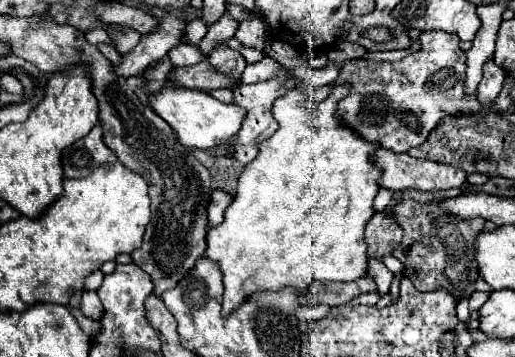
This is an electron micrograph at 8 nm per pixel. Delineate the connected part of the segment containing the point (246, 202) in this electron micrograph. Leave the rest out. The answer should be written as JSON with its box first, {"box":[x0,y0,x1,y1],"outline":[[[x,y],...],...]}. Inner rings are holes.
{"box":[206,85,382,315],"outline":[[[332,85],[330,87],[330,95],[320,101],[320,103],[312,103],[310,97],[312,97],[312,91],[300,91],[300,89],[290,89],[286,91],[282,97],[278,97],[274,101],[274,107],[272,107],[272,115],[274,119],[278,121],[278,131],[264,139],[260,145],[258,145],[258,157],[246,165],[246,169],[242,171],[240,179],[238,179],[238,191],[234,195],[234,201],[228,205],[226,209],[226,215],[224,215],[224,221],[210,229],[208,235],[206,235],[206,241],[208,241],[208,249],[206,249],[206,257],[216,261],[220,265],[220,271],[224,275],[224,299],[222,299],[222,313],[228,315],[232,313],[248,295],[256,293],[256,291],[280,291],[284,287],[294,287],[300,295],[300,301],[304,303],[306,301],[306,287],[312,283],[312,281],[354,281],[362,275],[366,275],[366,269],[368,269],[368,257],[366,257],[366,243],[364,243],[364,229],[366,229],[366,223],[368,219],[374,215],[374,197],[378,193],[378,179],[380,179],[380,173],[382,169],[378,165],[374,165],[372,157],[376,153],[376,149],[380,145],[372,145],[372,141],[364,141],[364,137],[356,137],[356,133],[352,133],[352,129],[348,129],[348,125],[342,125],[340,121],[340,115],[338,115],[338,101],[344,99],[348,95],[348,85]]]}

